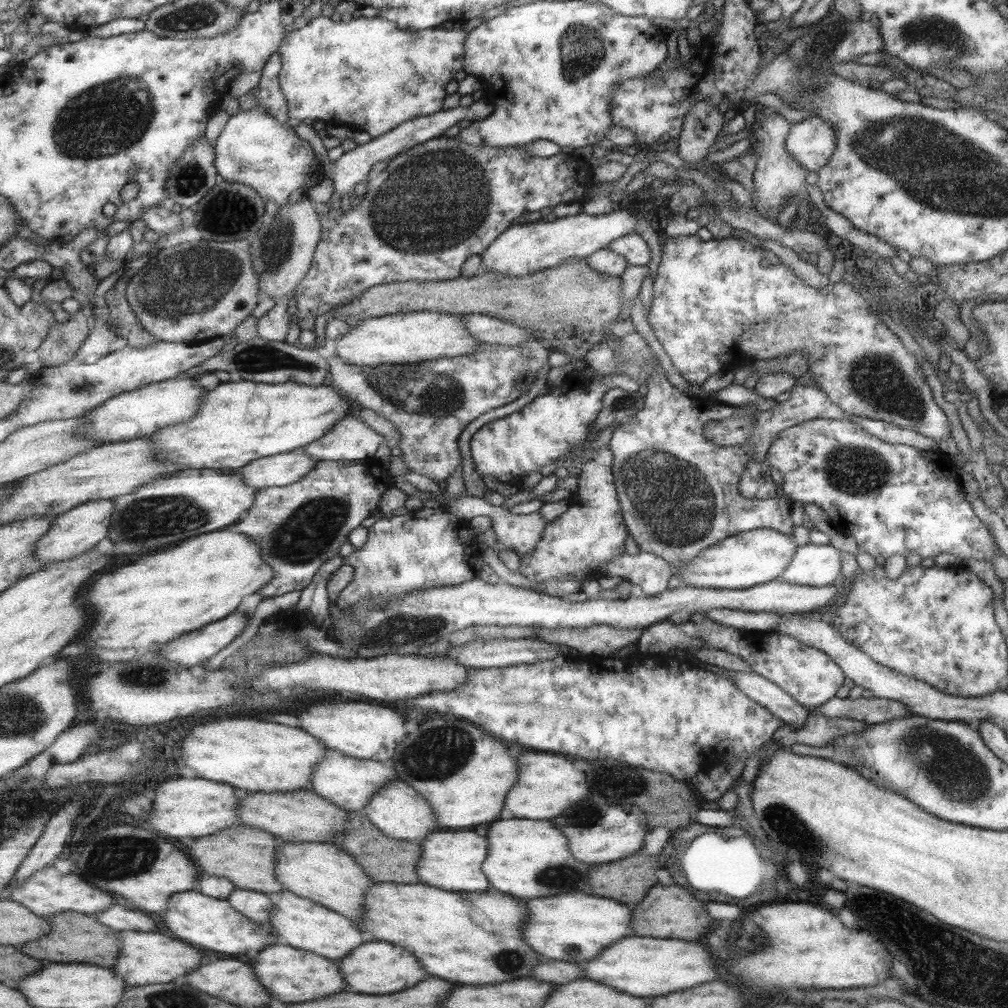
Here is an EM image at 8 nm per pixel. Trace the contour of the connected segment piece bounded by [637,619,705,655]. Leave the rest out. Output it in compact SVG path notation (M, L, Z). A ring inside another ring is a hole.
M671 620L656 623L644 629L639 639L638 651L655 655L668 653L672 648L686 649L688 646L705 646L700 638L692 638L682 632Z

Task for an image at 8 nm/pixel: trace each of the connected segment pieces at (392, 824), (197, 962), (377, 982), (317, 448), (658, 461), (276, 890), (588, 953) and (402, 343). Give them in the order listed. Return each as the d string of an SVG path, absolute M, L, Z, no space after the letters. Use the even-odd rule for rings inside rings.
M404 779L398 781L390 781L386 787L382 787L374 799L365 806L364 812L373 820L378 828L382 828L388 836L393 836L398 840L413 840L423 841L430 835L438 830L444 830L442 822L438 820L436 808L434 804L420 796L421 792L414 788L414 785L406 782Z
M122 932L122 956L114 968L128 984L148 986L148 984L168 984L178 978L198 970L204 964L204 954L184 940L170 938L162 932Z
M366 942L362 948L356 948L350 956L342 960L342 972L346 976L346 982L364 994L390 994L400 992L406 988L416 986L418 982L426 980L428 972L420 964L420 960L406 948L400 948L396 944L388 942Z
M357 414L344 417L322 439L306 447L306 452L320 461L364 460L374 457L386 436L376 432Z
M632 332L624 336L620 341L620 361L622 359L650 359L650 369L652 374L648 378L646 385L648 392L645 396L645 405L633 417L618 425L613 434L608 447L614 455L614 464L612 464L612 474L615 478L617 496L623 513L628 532L638 543L640 550L652 552L658 557L662 557L667 563L670 563L670 569L676 574L678 569L686 567L690 559L696 557L702 550L717 544L729 536L737 535L744 531L754 530L754 528L774 528L780 534L791 536L794 532L794 522L792 522L790 511L792 503L783 494L779 493L776 498L768 500L758 500L758 498L744 498L738 493L736 485L742 482L742 473L746 466L751 462L764 462L766 464L766 453L770 445L779 432L786 430L796 424L814 420L816 418L830 420L850 420L860 424L868 434L876 436L884 442L890 444L907 444L920 448L920 450L938 450L939 443L932 440L929 436L924 436L911 428L902 428L883 420L863 419L846 415L840 405L834 403L828 397L828 393L822 391L818 385L804 386L794 385L789 393L789 398L779 403L768 411L756 411L754 415L754 429L750 433L750 439L747 444L734 446L720 446L714 444L710 438L706 438L704 427L710 421L719 421L730 418L736 407L727 405L716 399L704 399L703 397L688 397L674 385L672 385L665 374L665 370L660 366L658 358L652 358L652 350L646 343L646 340L637 332Z
M234 826L222 832L198 838L194 844L188 846L190 856L202 864L206 874L212 876L226 876L238 884L238 889L246 888L266 892L273 897L286 891L282 880L278 878L278 849L280 838L272 832L251 826Z
M582 892L561 894L537 899L526 899L530 917L526 923L528 944L551 960L564 960L578 964L598 956L608 944L630 936L630 908L622 902Z
M410 312L374 317L354 327L348 335L337 341L337 355L358 366L403 364L414 366L424 361L456 357L478 351L482 340L474 338L464 324L464 315L450 312Z

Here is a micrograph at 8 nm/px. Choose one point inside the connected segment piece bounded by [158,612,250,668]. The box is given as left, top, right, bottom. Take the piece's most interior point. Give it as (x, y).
(197, 647)

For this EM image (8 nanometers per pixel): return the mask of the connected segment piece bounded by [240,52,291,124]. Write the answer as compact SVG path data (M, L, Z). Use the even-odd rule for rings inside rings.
M274 53L270 58L270 63L265 67L265 74L259 91L248 93L241 99L242 111L256 110L256 108L264 108L270 116L274 116L276 120L286 124L290 120L290 102L284 89L282 89L280 76L283 72L282 55Z

